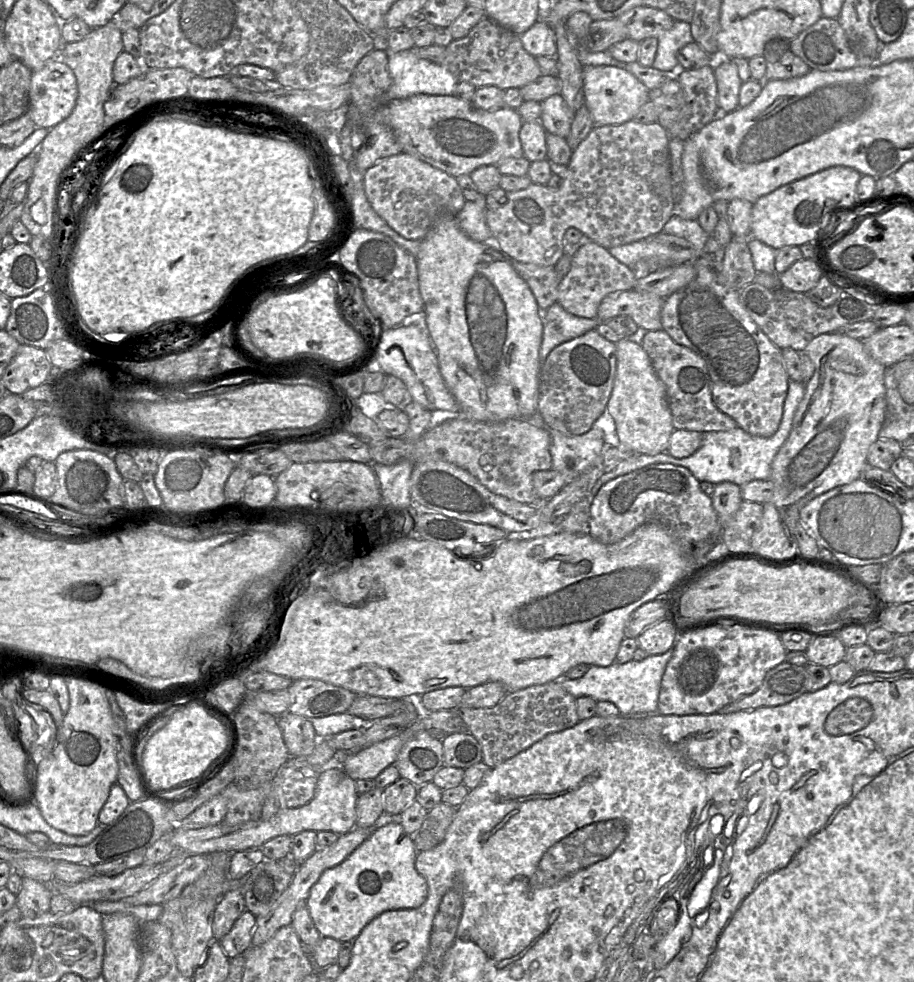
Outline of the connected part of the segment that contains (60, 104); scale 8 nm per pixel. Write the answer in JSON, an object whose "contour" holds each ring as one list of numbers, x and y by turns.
{"contour":[[52,59,42,69,32,73,29,105,25,114,33,120,37,128,50,129,70,115,76,104,77,95,77,80,72,69,61,59]]}

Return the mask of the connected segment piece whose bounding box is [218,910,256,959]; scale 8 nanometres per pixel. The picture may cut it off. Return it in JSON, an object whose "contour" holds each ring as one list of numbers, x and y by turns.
{"contour":[[245,910,235,921,231,930,218,941,229,959,245,955,252,947,252,932,255,926,256,916]]}

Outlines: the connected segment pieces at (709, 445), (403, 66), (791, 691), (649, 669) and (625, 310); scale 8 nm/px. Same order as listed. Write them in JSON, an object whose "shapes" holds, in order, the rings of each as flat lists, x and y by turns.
{"shapes":[[[789,380,788,393,784,401,783,416,779,428,773,436,769,438,752,436,740,427,730,431,702,432,702,444,691,456,674,458,668,452,661,452,657,455,634,455,618,464,611,472,604,473,592,487,590,496,594,497,606,482,618,476,656,463,668,463,686,467,698,481,707,481,713,484,728,481,742,486,752,480,768,480,771,474,772,461,787,440,792,428,794,414,805,395,804,385,805,383]],[[410,50,385,51,392,84,382,94,381,106,416,94,453,95,459,81,445,66,420,58]],[[784,661,768,671,755,692,725,705,717,712,733,713,762,706,778,706,805,692,808,692,808,673,805,666]],[[669,649,663,654,649,655,641,661,632,659,626,663,614,662,607,667,591,665,580,678,562,677,555,681,558,681,563,689,575,698,589,696,597,702,613,703,619,709,620,715,657,713,661,680,672,654,673,649]],[[636,290,616,291,599,304,597,319,604,323,616,316,630,316,638,327,647,331,662,330,661,310,665,298]]]}

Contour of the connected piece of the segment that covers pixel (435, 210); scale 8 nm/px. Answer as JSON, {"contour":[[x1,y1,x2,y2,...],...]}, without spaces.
{"contour":[[403,152,378,160,364,172,363,182,374,211,409,240,422,240,438,221,455,218,466,202,456,177]]}

